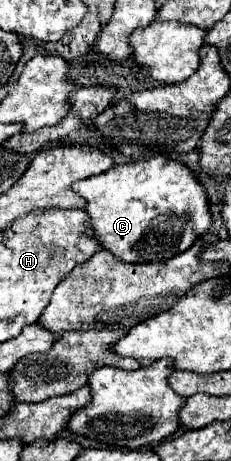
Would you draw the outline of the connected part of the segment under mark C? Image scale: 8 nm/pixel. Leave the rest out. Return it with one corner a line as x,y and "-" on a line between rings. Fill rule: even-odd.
166,155
114,165
100,175
76,181
72,189
88,201
86,213
92,215
102,247
128,263
170,259
186,251
214,223
202,183
184,163

